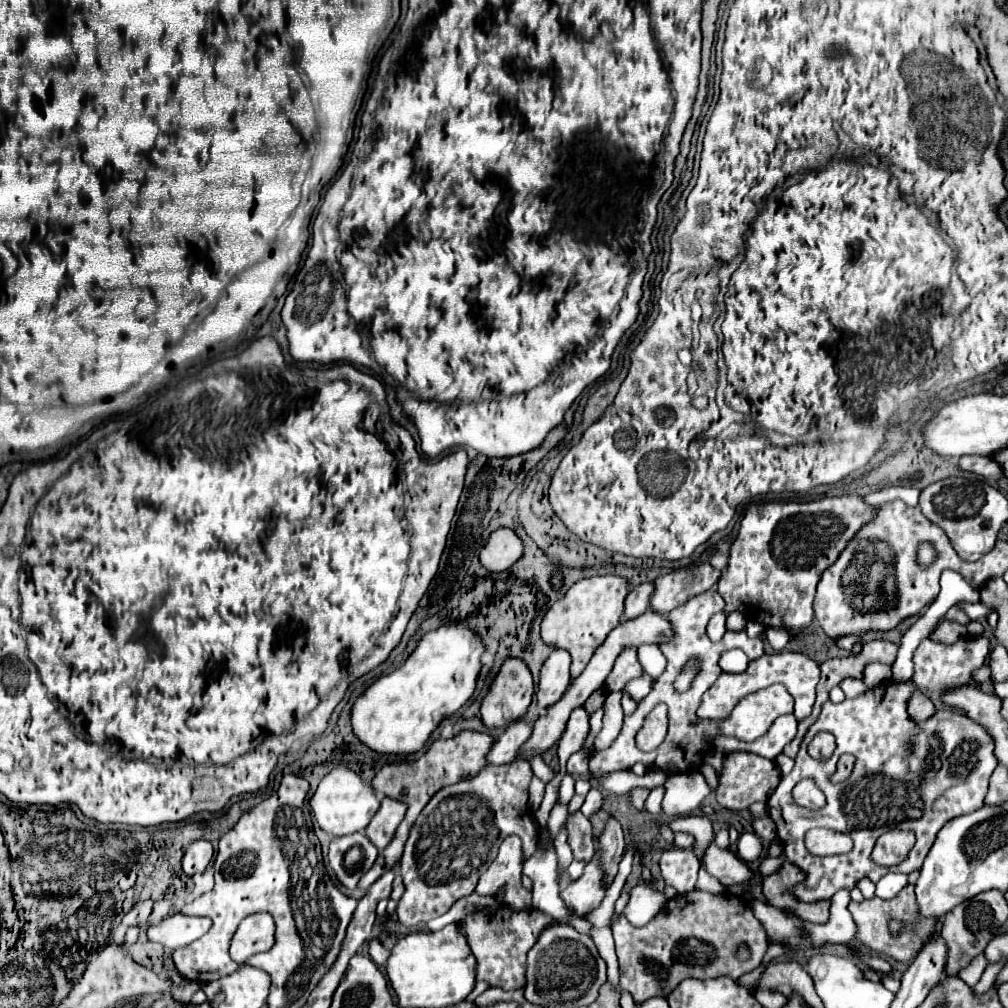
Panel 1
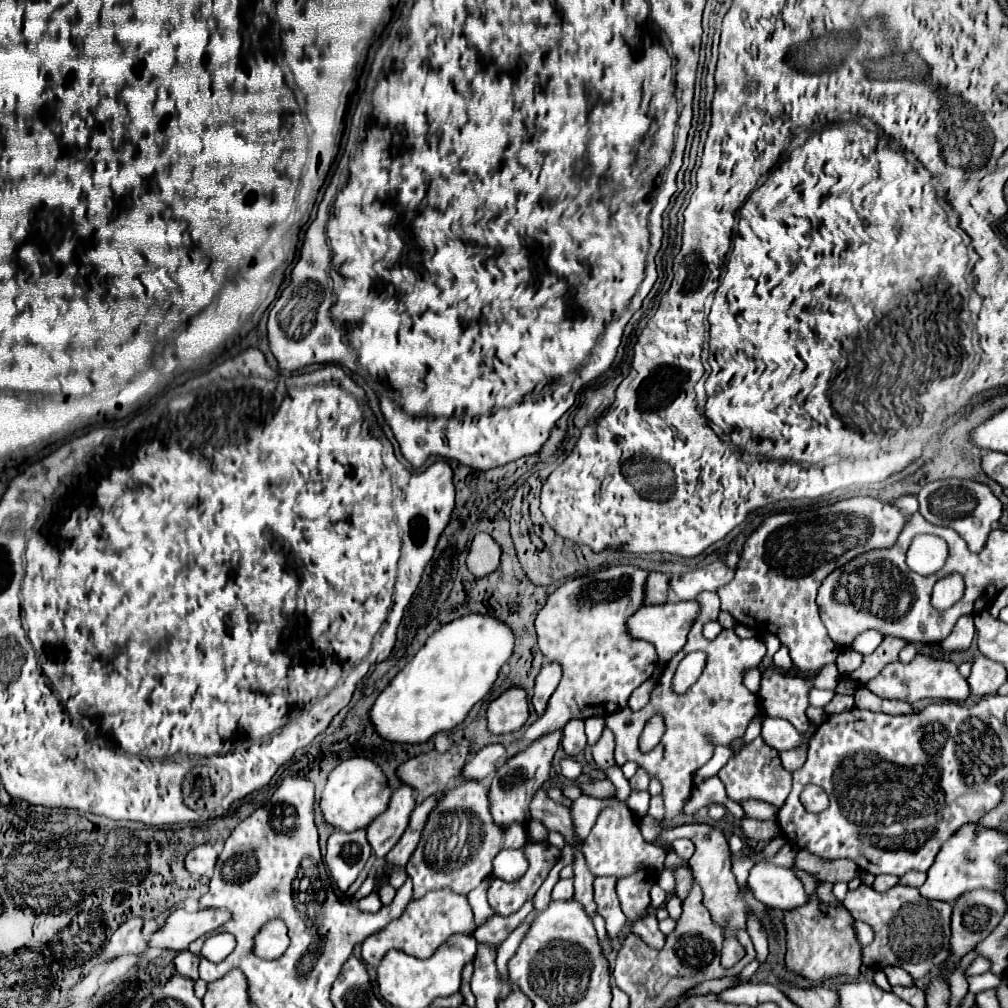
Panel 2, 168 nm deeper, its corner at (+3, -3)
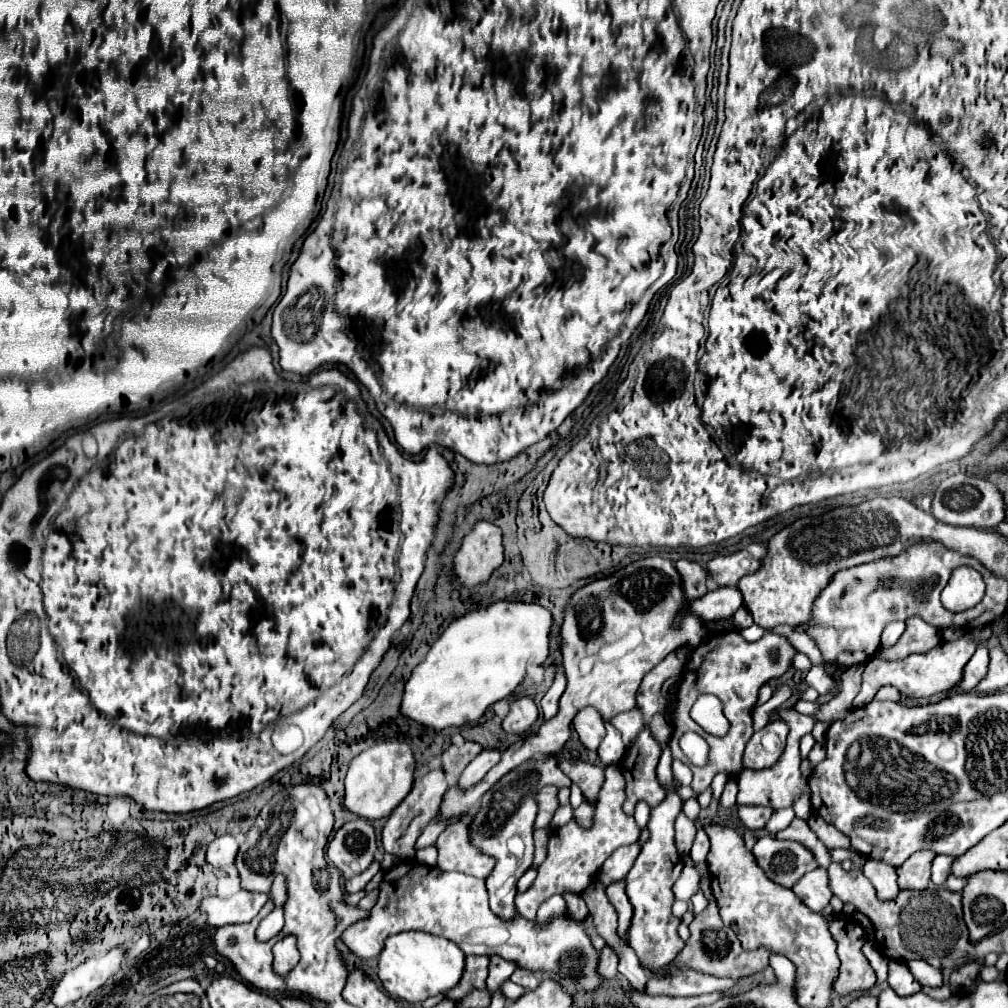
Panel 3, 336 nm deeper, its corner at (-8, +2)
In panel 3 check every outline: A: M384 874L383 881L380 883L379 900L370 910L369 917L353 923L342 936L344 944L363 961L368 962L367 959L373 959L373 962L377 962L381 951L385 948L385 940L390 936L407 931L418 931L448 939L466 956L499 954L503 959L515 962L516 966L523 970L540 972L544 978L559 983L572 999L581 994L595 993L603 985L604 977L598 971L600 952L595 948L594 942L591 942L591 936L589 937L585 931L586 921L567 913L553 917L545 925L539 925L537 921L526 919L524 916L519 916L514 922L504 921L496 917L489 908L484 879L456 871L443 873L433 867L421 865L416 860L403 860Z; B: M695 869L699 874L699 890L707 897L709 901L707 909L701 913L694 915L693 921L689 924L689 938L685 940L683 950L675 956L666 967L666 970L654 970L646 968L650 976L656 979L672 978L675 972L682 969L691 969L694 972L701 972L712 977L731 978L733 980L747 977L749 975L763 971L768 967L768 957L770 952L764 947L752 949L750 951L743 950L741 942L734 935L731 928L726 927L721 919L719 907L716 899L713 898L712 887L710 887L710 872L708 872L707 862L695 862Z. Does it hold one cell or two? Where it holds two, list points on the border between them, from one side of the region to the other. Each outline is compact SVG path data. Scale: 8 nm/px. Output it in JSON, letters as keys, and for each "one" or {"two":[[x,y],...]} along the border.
{"A":"one","B":"one"}

